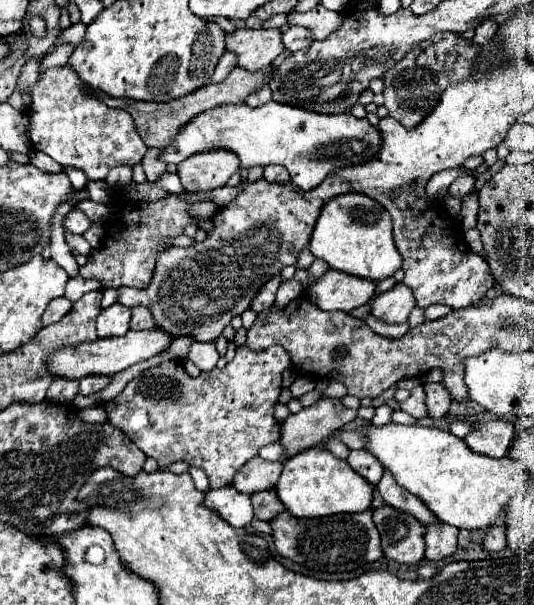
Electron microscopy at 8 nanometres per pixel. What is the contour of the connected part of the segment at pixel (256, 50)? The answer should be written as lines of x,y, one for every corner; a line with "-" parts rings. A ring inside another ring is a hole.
269,28
269,30
235,30
227,34
225,44
227,50
235,52
239,56
239,66
247,70
257,70
263,68
265,64
269,66
279,54
285,52
285,44
281,40
283,32
279,28

